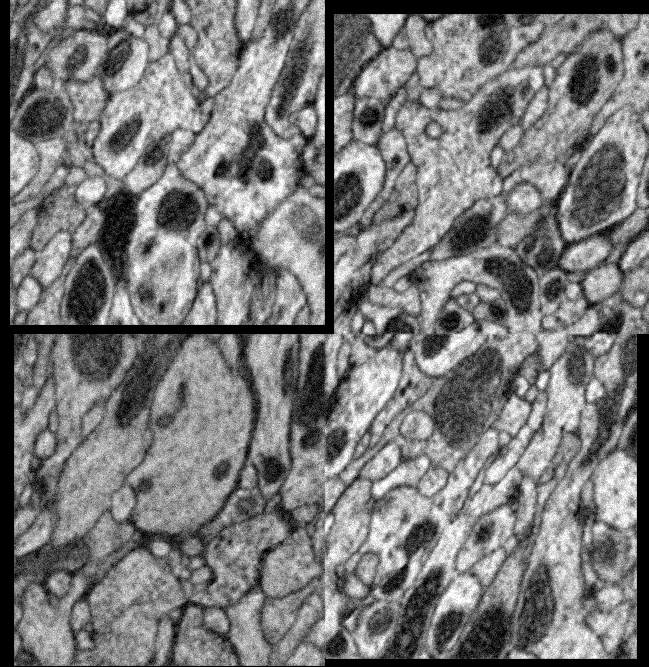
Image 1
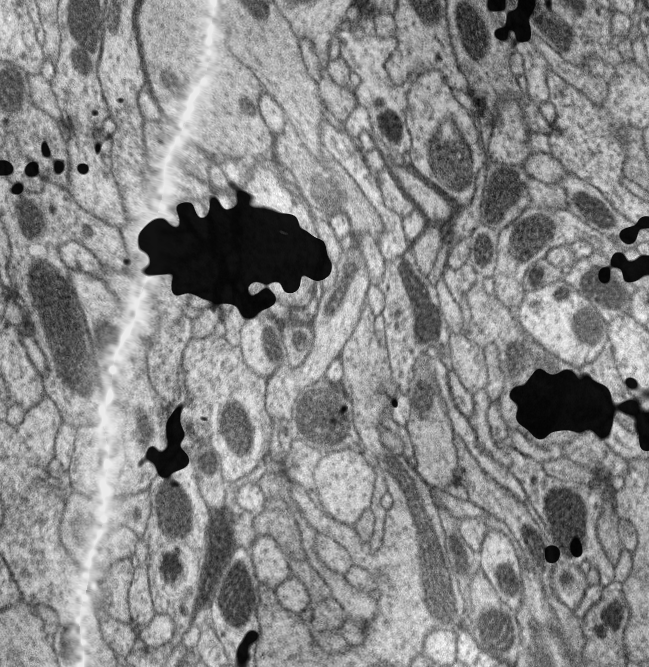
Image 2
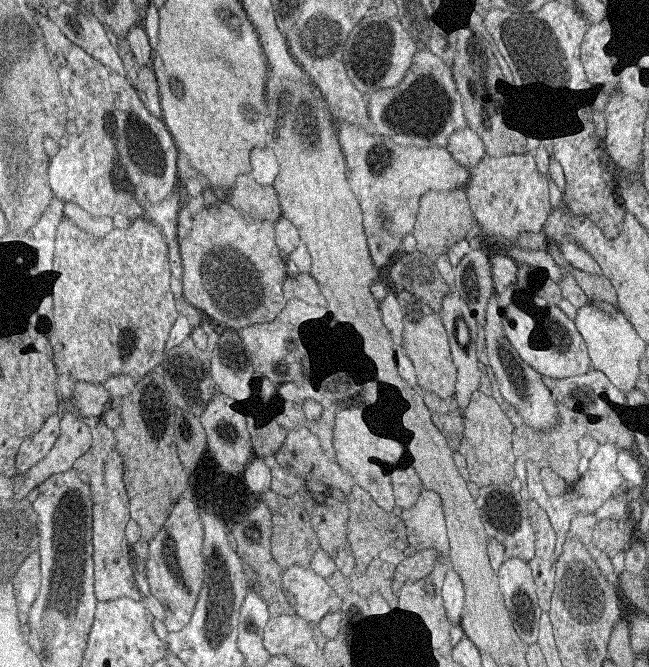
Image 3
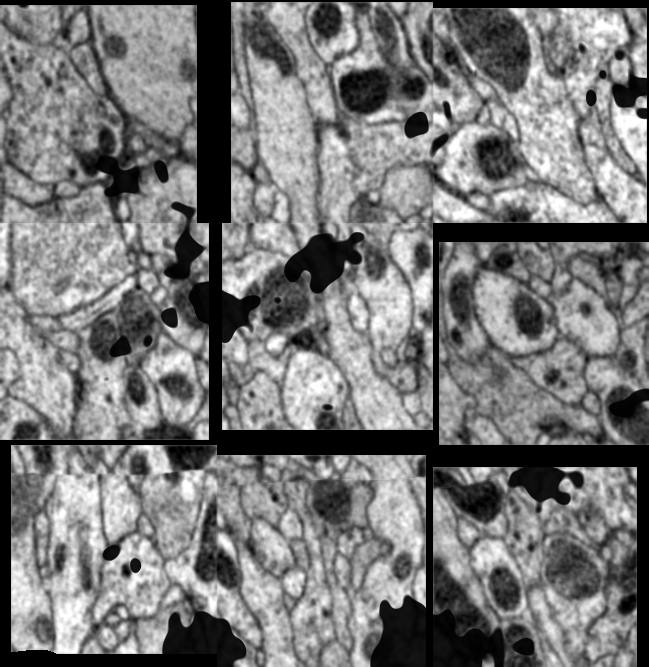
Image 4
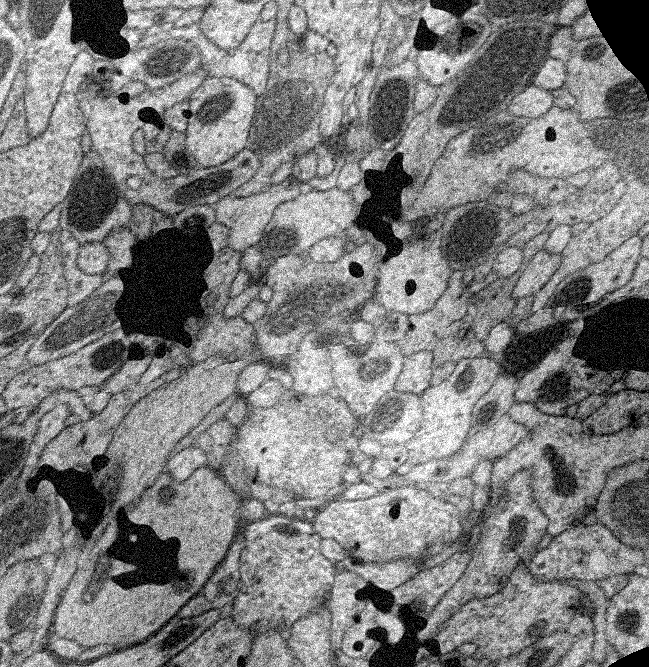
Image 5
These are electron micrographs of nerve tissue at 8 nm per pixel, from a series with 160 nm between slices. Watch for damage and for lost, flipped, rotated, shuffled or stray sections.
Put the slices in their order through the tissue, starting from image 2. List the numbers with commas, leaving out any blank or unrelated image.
2, 1, 5, 4, 3

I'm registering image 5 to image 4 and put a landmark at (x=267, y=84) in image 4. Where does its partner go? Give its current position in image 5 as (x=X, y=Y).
(x=157, y=437)

